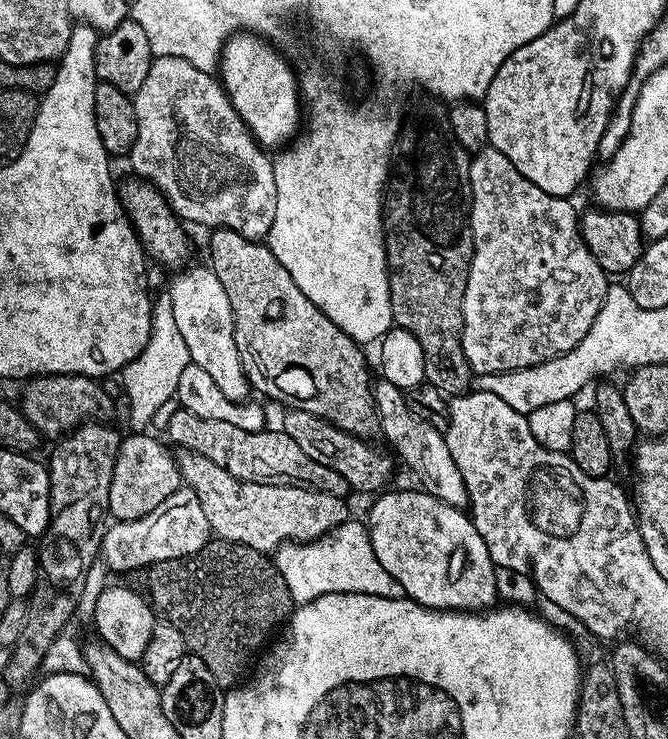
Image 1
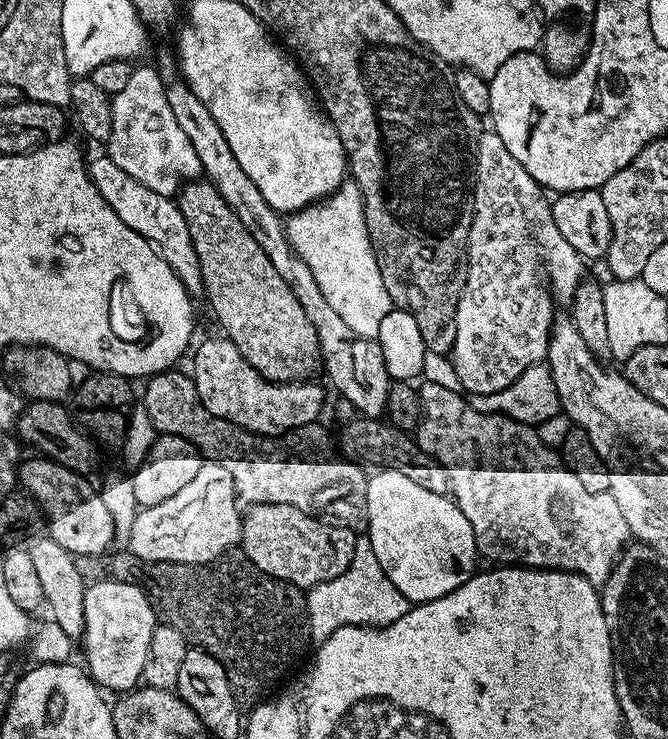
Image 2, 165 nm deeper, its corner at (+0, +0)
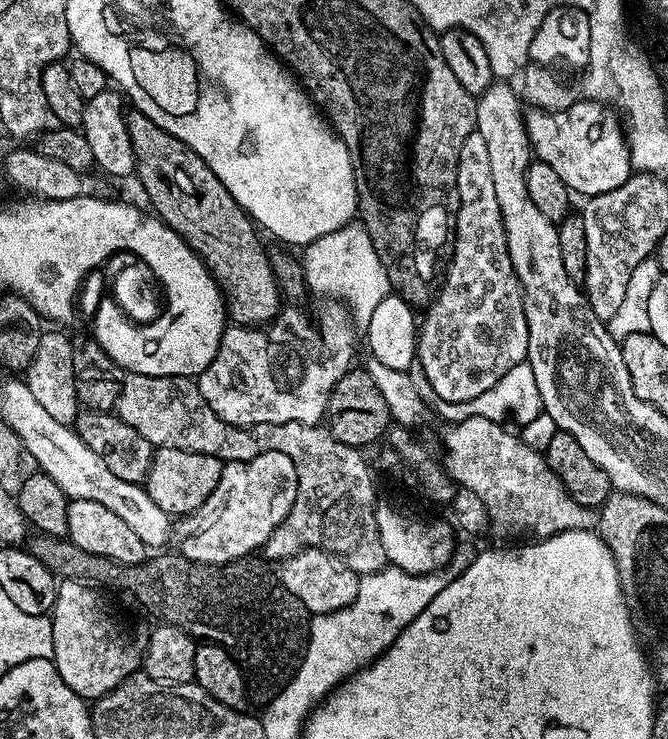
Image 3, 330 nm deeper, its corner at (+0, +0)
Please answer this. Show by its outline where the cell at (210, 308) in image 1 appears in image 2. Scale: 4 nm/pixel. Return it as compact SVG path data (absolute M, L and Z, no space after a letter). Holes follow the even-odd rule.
M100 154L100 157L92 162L90 160L87 169L95 189L118 218L121 218L130 230L134 230L152 244L163 261L174 270L175 276L186 286L189 295L201 295L204 290L201 267L198 265L198 256L194 251L179 203L173 197L157 194L154 190L149 190L142 183L135 181L126 170L119 169L106 154Z

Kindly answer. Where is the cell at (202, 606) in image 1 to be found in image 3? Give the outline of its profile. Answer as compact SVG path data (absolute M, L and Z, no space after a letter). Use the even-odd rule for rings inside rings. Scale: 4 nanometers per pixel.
M43 534L33 535L26 548L60 580L125 588L150 615L157 616L157 621L181 628L197 641L225 648L253 685L283 686L304 661L310 614L306 606L282 586L279 575L273 569L271 572L263 559L203 564L179 554L156 554L153 560L145 558L141 564L123 564L98 554L86 554L82 546L74 546L67 538Z

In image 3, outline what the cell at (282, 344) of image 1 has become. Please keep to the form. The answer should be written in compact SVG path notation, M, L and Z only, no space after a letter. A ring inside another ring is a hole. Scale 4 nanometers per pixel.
M129 111L126 119L136 159L134 176L140 179L152 203L151 211L200 255L200 261L220 287L233 325L271 325L281 315L282 293L276 283L269 249L264 249L261 233L252 217L241 210L238 202L234 202L230 190L222 186L214 170L210 170L210 166L206 166L190 146L162 130L151 115Z

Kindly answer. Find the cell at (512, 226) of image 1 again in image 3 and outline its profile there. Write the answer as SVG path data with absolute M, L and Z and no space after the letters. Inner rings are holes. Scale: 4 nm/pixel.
M472 132L470 138L466 138L466 142L462 142L462 154L458 154L456 185L458 186L460 209L456 212L454 239L451 241L451 244L453 243L452 261L448 264L448 273L445 276L443 273L442 283L439 285L436 295L432 297L431 304L427 305L425 312L428 313L422 316L419 321L418 335L416 337L416 358L418 365L425 372L425 376L428 379L428 387L434 394L447 402L466 402L467 399L474 399L478 394L483 394L486 390L490 390L511 367L518 366L519 363L526 360L526 329L524 327L524 293L518 290L516 271L512 268L508 245L504 242L504 223L502 222L502 214L498 210L498 194L494 194L494 181L490 174L490 157L486 154L486 142L480 132Z

